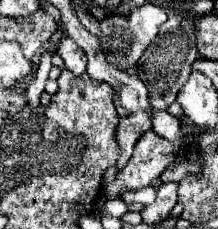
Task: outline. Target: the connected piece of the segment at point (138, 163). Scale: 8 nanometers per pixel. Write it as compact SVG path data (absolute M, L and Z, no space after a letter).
M145 132L139 138L139 144L135 146L135 152L129 158L127 166L117 172L113 182L105 186L105 198L117 200L125 190L139 190L149 186L153 178L161 176L161 172L173 162L173 144L155 132Z

